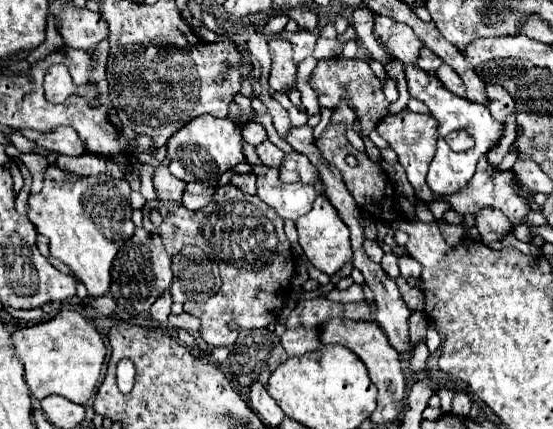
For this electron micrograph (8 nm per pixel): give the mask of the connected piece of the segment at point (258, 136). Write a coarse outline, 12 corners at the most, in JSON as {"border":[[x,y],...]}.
{"border":[[257,122],[243,130],[253,146],[267,140],[267,132]]}

